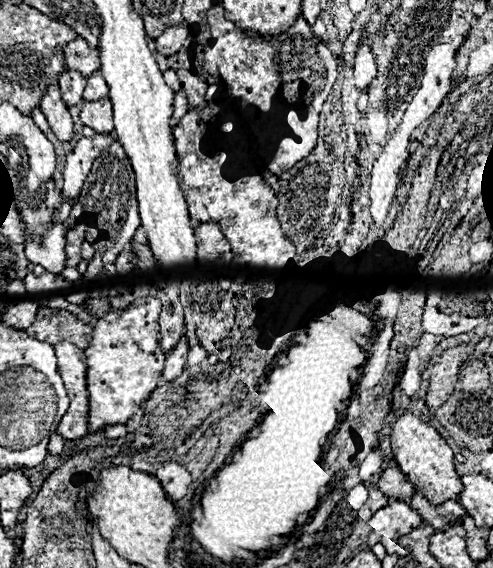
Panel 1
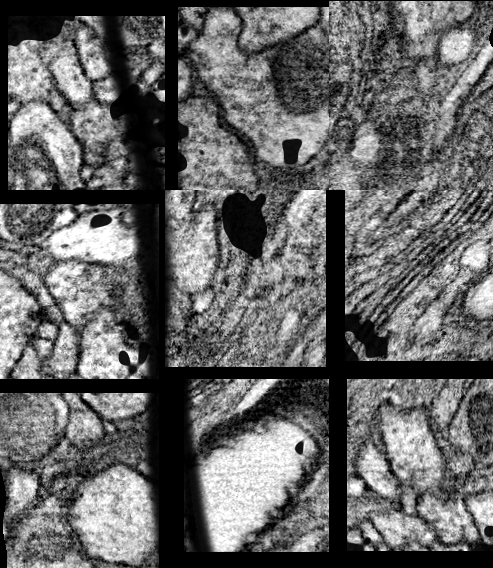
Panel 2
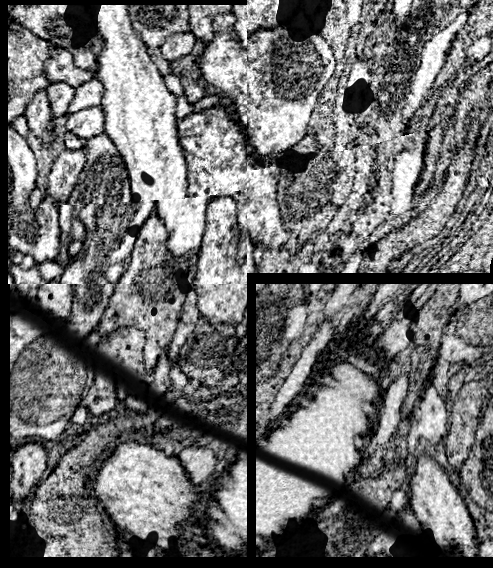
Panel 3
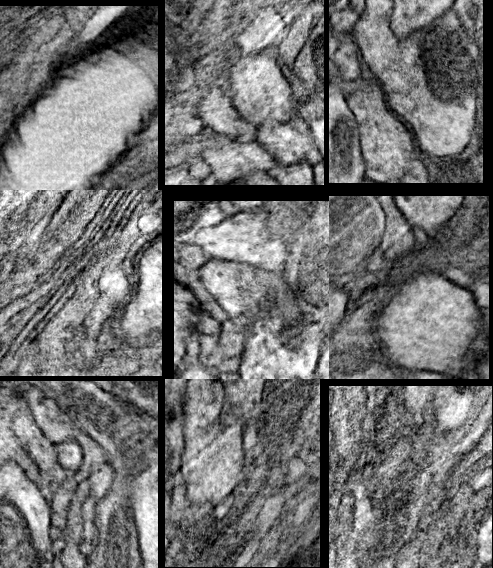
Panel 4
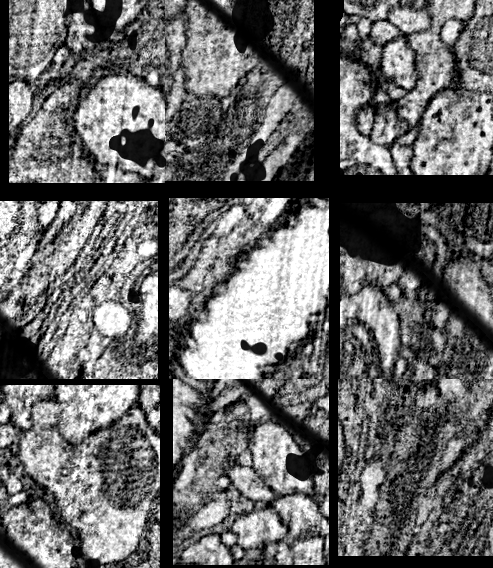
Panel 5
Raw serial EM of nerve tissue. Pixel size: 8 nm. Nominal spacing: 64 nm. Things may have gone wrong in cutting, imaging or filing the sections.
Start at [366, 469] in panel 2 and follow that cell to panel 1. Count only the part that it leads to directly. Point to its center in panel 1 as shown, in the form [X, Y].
[392, 484]

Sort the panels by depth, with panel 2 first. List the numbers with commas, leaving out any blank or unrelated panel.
2, 4, 5, 3, 1

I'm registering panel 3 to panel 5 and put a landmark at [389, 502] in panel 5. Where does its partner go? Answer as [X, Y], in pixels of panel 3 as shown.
[374, 117]

